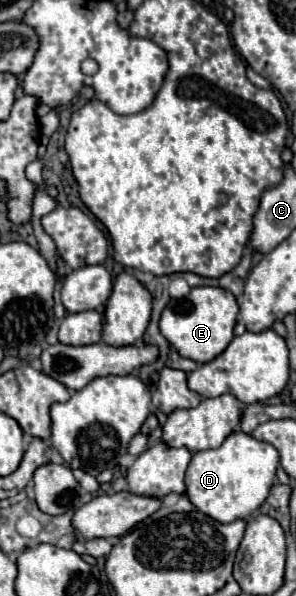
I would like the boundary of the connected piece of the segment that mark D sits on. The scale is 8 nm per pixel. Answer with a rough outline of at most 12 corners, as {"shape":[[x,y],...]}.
{"shape":[[233,431],[185,473],[189,501],[219,523],[247,519],[279,453]]}

